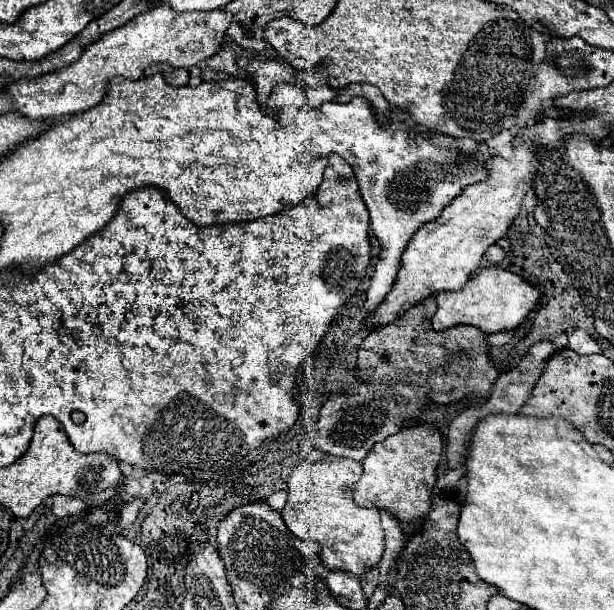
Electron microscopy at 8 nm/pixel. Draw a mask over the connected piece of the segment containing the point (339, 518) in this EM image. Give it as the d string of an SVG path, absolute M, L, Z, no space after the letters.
M335 458L331 462L317 462L317 464L301 464L289 474L287 504L281 512L287 528L297 538L301 538L305 542L315 542L323 548L321 560L327 570L341 570L341 572L347 572L353 576L361 576L365 570L375 568L379 564L383 548L385 548L379 510L377 508L359 508L353 502L353 484L361 478L361 474L363 474L361 462L355 462L349 458Z

